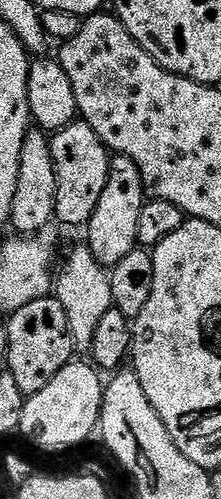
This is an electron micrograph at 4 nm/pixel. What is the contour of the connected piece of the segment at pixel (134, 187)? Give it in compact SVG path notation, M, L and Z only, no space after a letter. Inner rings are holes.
M111 155L104 194L100 194L100 202L96 202L96 210L84 228L85 243L102 265L112 266L120 262L120 258L128 258L128 254L139 247L136 230L140 226L140 210L145 196L146 188L142 185L136 162L127 156Z

